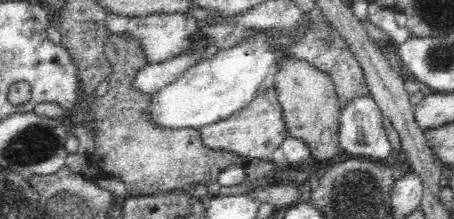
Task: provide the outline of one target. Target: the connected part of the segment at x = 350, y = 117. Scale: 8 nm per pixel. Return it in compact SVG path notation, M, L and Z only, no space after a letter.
M370 94L346 102L340 112L339 119L338 137L341 150L353 154L354 157L370 158L378 162L383 162L385 158L389 158L393 148L387 140L387 134L383 127L384 119L381 109Z

